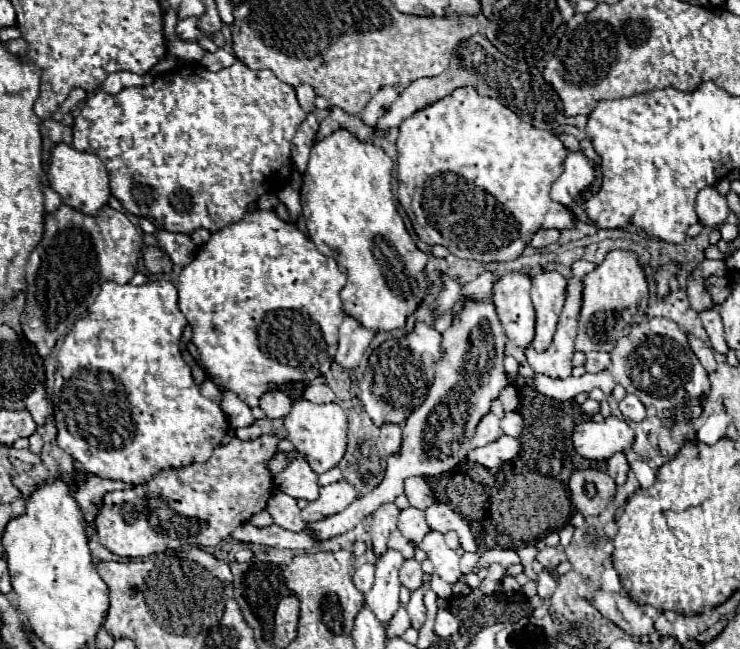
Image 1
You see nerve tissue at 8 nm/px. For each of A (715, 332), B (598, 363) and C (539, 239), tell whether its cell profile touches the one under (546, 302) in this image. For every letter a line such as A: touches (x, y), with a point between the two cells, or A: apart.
A: apart
B: apart
C: apart

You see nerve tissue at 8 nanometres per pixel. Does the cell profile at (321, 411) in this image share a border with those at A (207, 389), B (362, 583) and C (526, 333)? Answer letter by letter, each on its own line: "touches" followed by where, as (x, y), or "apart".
A: apart
B: apart
C: apart

